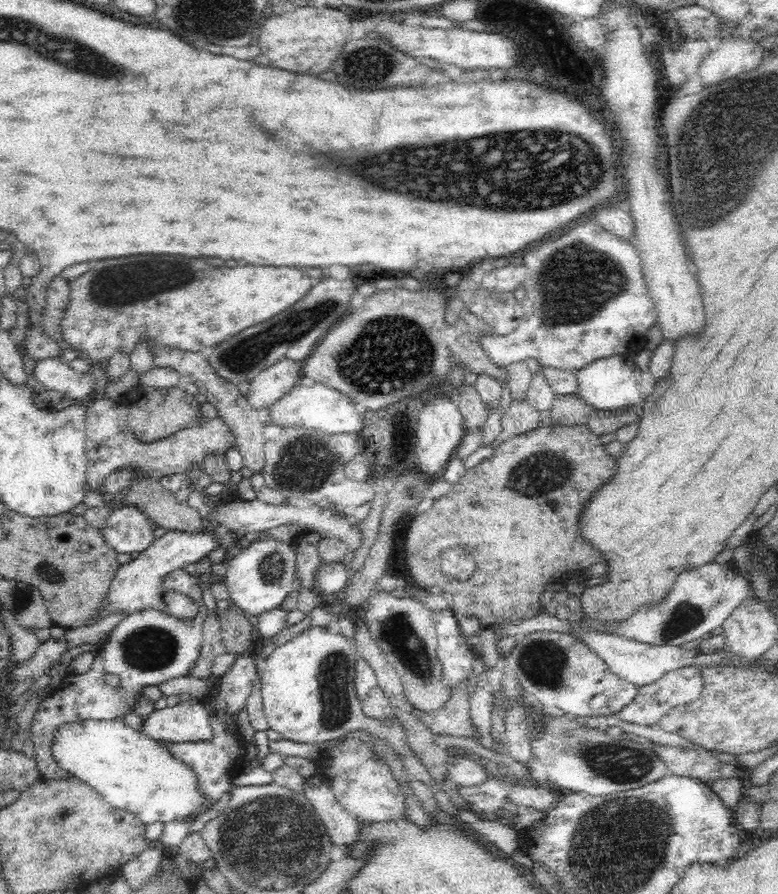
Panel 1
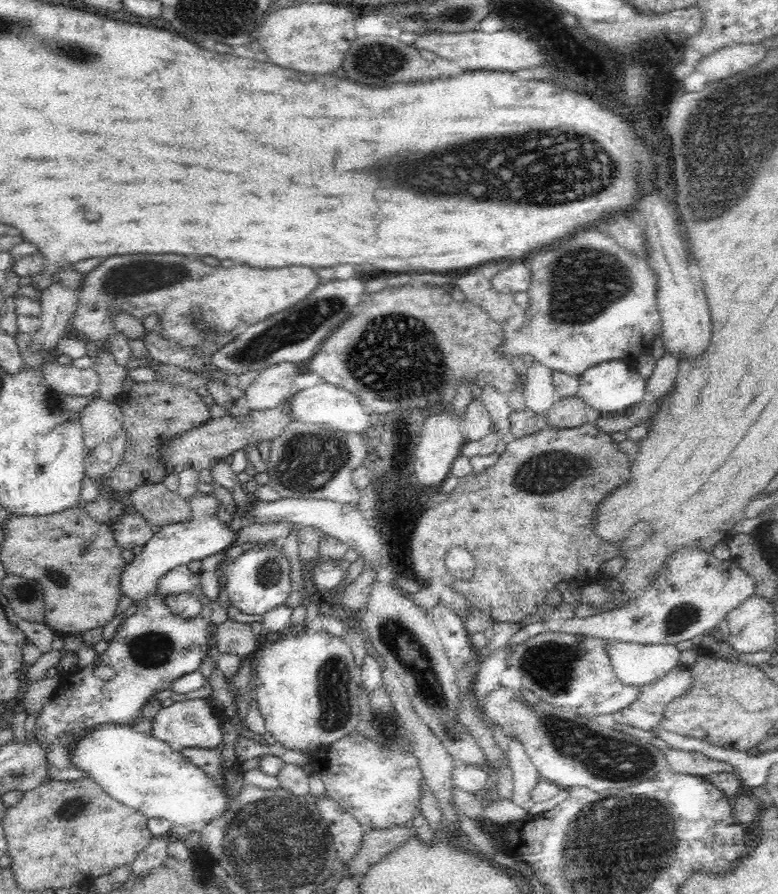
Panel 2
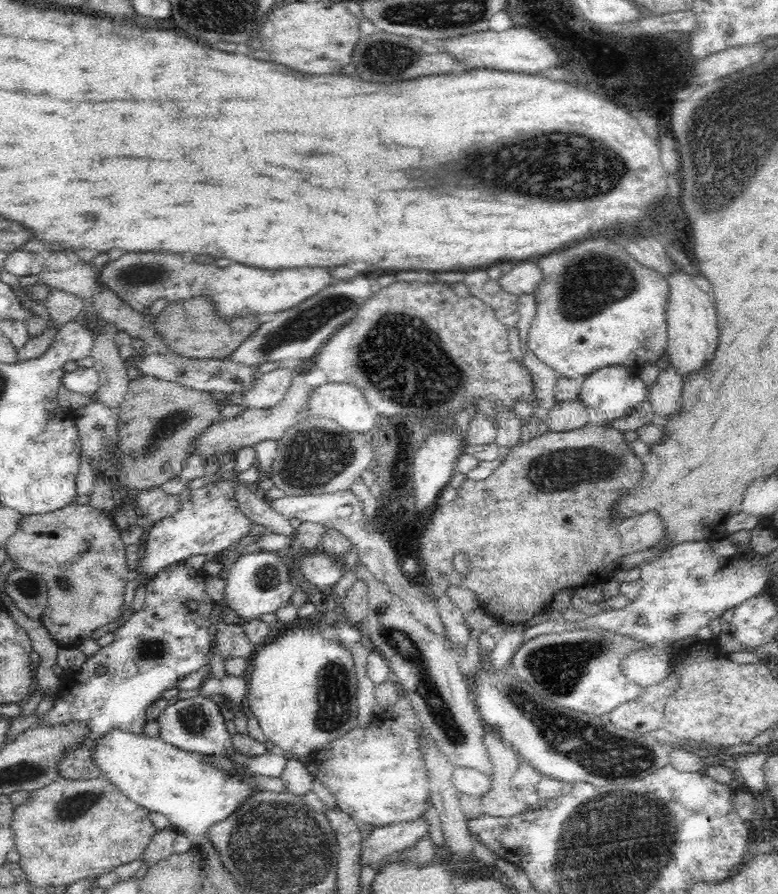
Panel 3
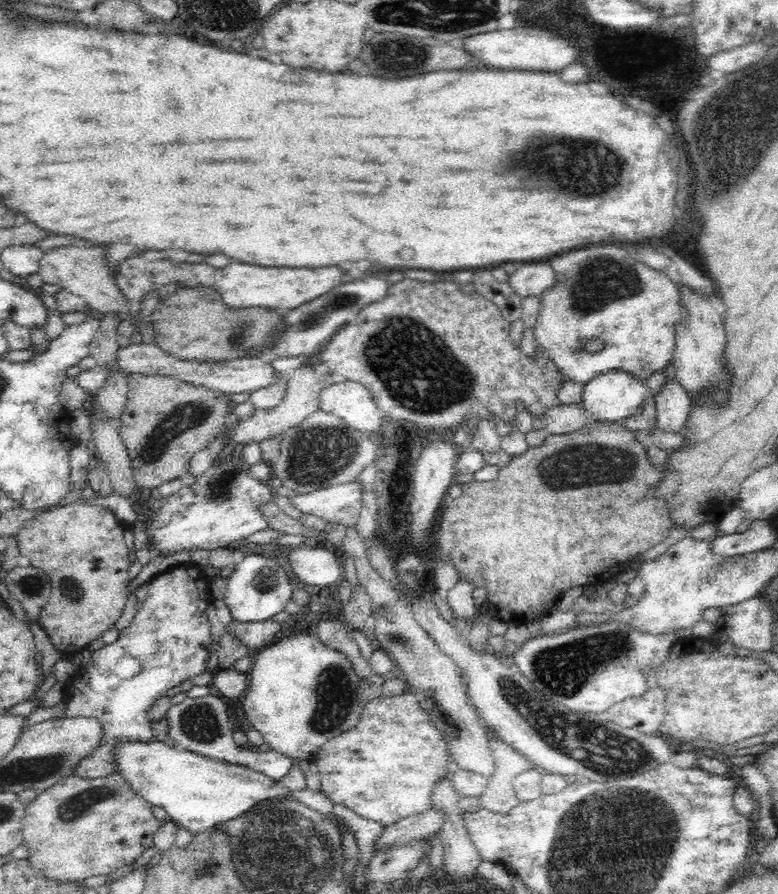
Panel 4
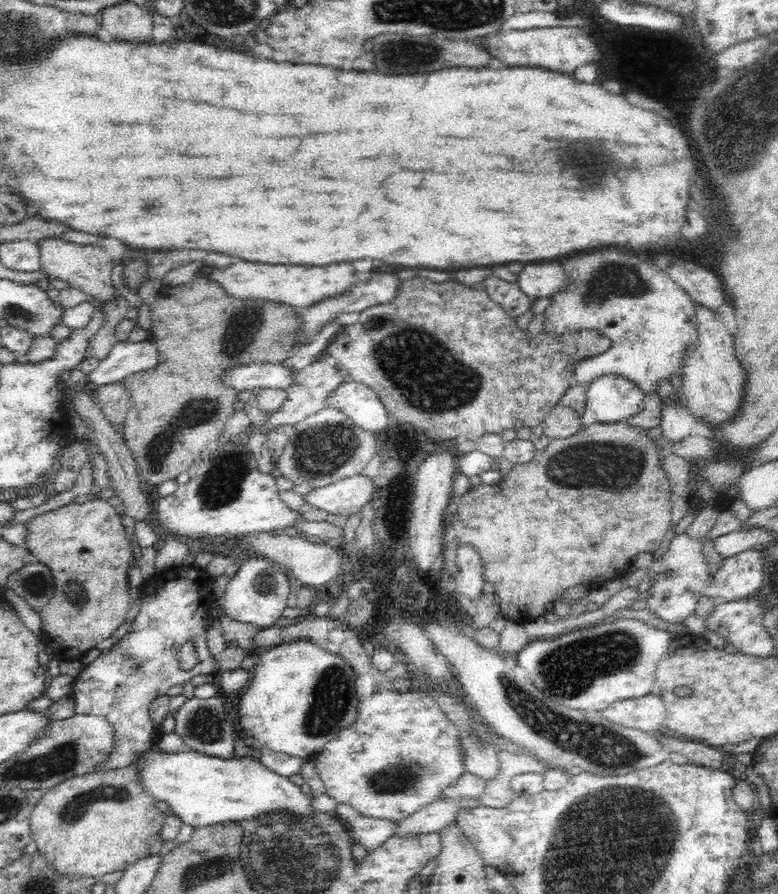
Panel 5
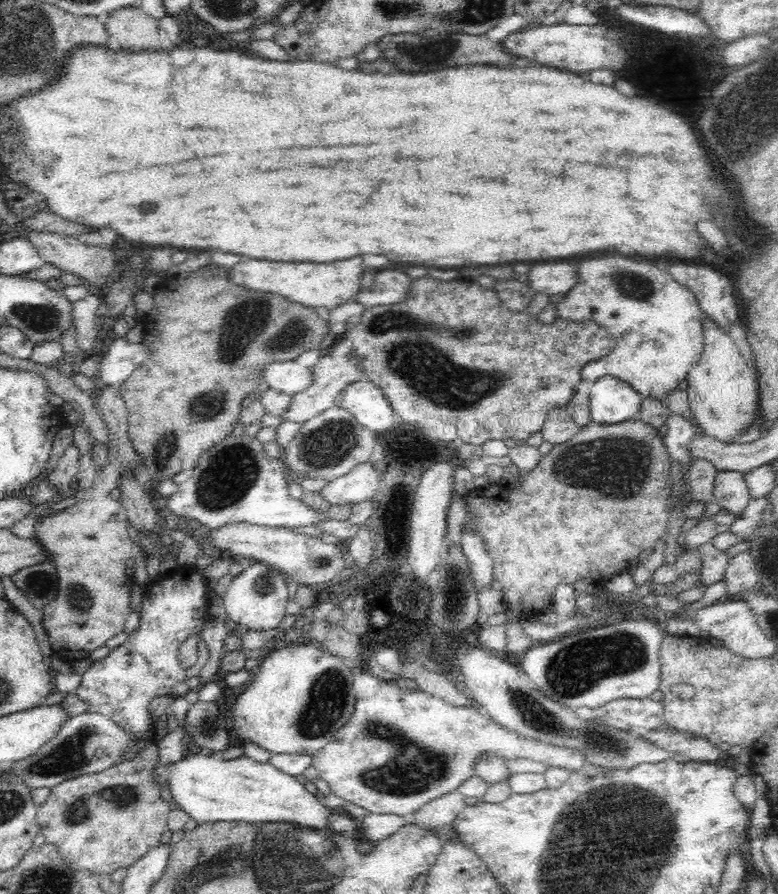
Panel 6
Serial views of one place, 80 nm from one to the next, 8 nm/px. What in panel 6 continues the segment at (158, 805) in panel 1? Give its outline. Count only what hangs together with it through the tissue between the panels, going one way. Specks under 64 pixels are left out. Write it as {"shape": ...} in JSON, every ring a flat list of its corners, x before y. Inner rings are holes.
{"shape":[[203,751,186,752,172,765,157,766,153,770,159,789,166,788,172,794,177,808,185,810,196,824,206,822,278,822,286,821,312,829,326,830,357,838,359,813,344,813,340,809,328,809,316,797,316,792,306,789,295,776,274,768,269,762,260,763,247,755,224,759]]}

